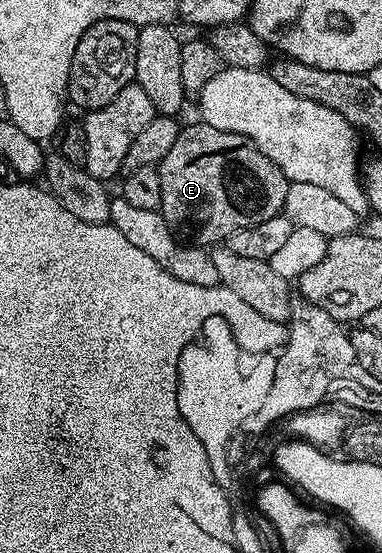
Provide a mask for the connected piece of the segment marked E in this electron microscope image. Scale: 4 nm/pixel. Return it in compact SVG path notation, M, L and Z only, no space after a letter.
M204 123L196 124L189 126L186 124L181 130L179 139L175 139L175 143L171 146L171 151L167 151L167 155L163 155L159 166L161 186L163 187L163 199L159 211L165 216L165 222L177 234L178 238L198 247L217 247L228 242L229 237L235 235L235 231L239 231L243 227L251 227L255 223L264 223L266 219L278 216L284 210L290 181L285 178L283 171L279 171L279 167L275 167L275 163L271 163L271 159L267 159L267 155L263 155L263 151L259 151L259 147L255 147L251 138L235 135L231 131L219 131L219 127L211 127Z

